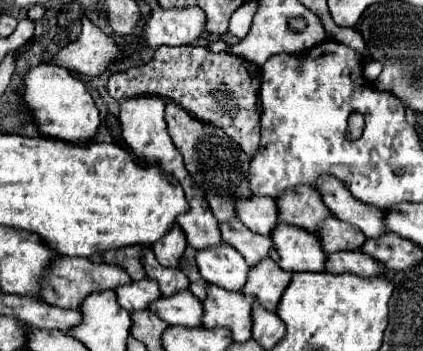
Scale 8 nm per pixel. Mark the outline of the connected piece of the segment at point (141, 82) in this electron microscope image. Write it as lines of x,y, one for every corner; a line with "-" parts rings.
161,45
147,65
131,67
129,71
117,71
109,75
107,87
109,87
109,95
117,101
139,97
139,95
157,95
175,101
177,105
183,105
183,109
191,113
191,117
195,117
197,121
221,127
231,139
235,139
241,145
241,149
249,157
259,151
261,125
259,125
259,111
257,111
257,93
261,89
261,69
259,65
249,63
243,57
235,57
229,51
213,53
203,45
181,45
181,47

